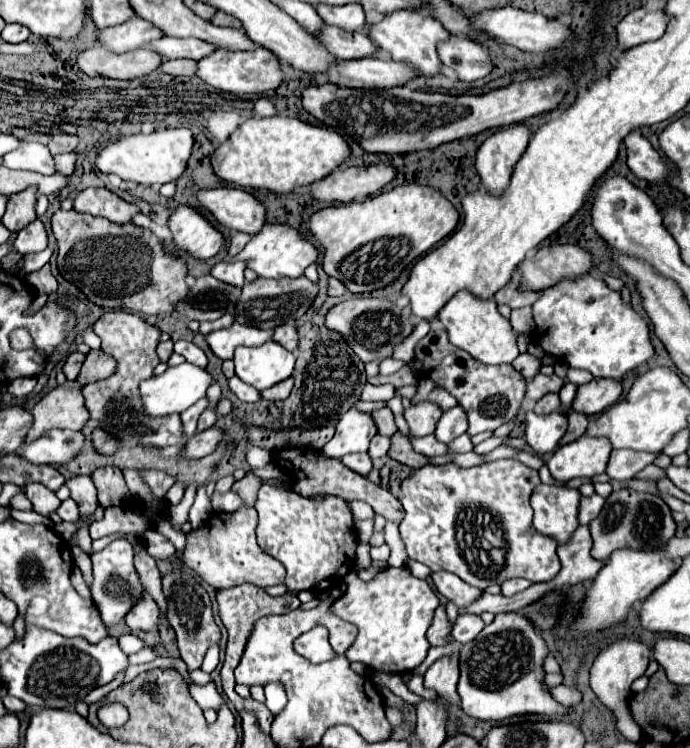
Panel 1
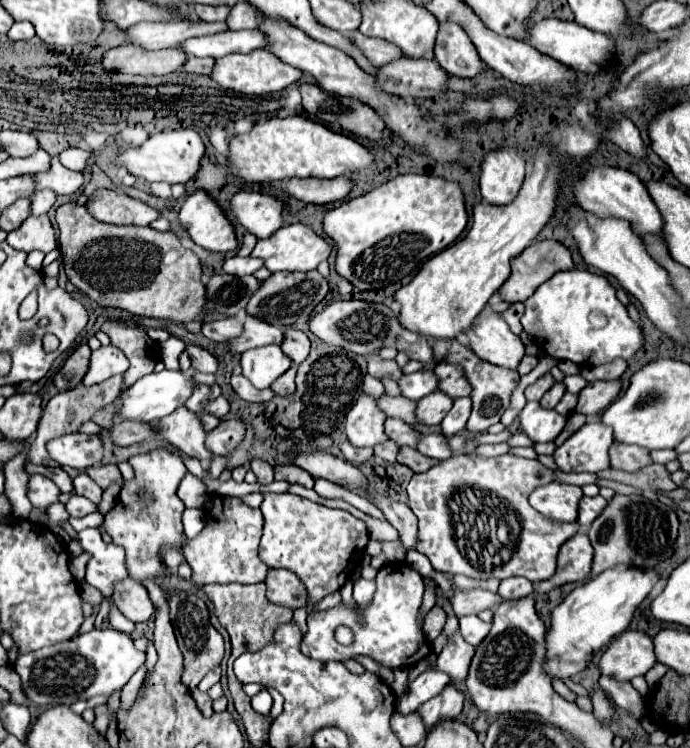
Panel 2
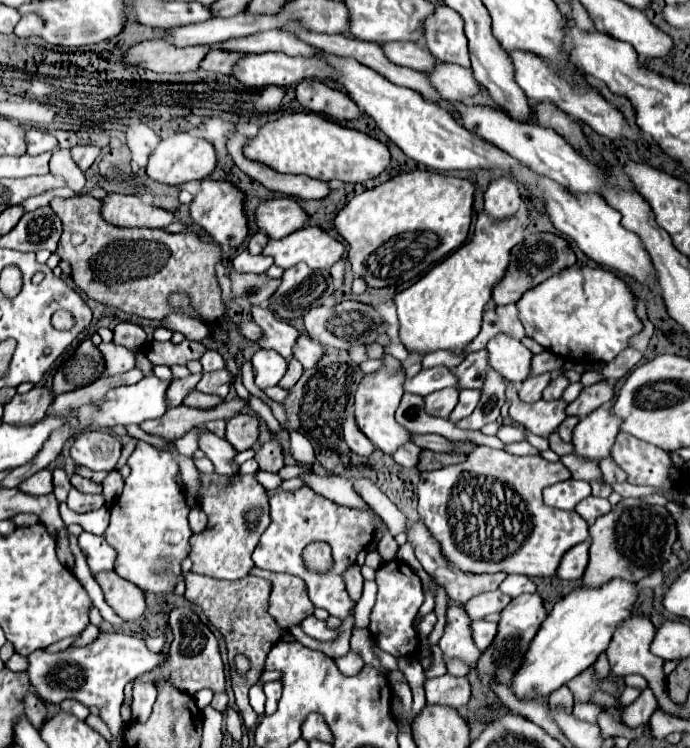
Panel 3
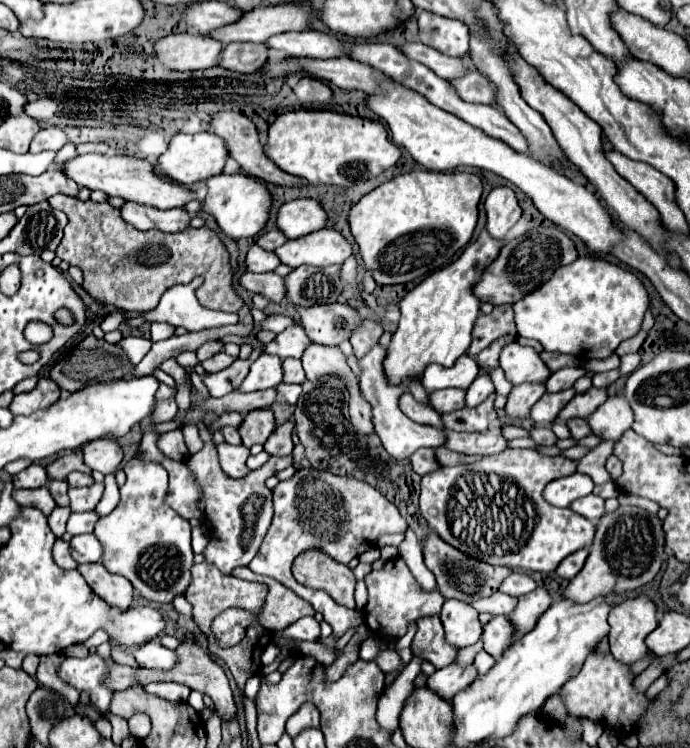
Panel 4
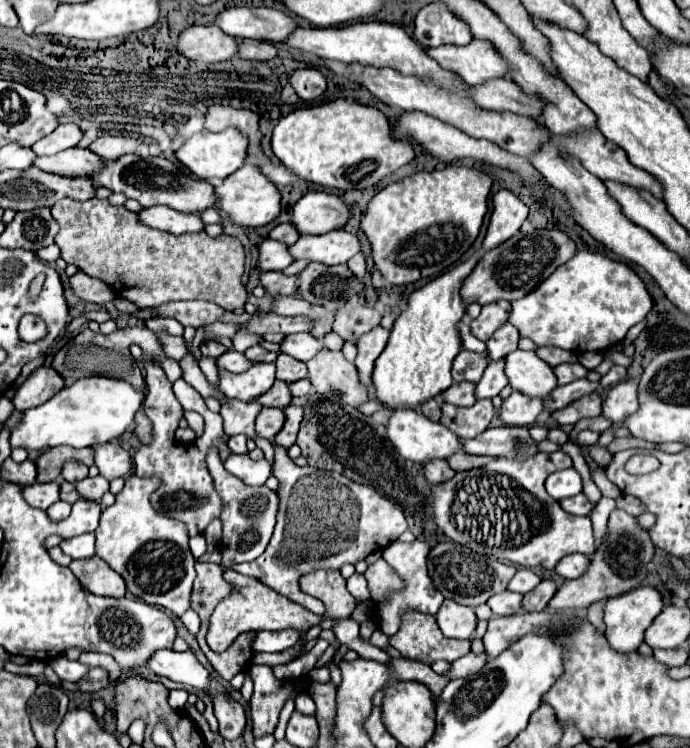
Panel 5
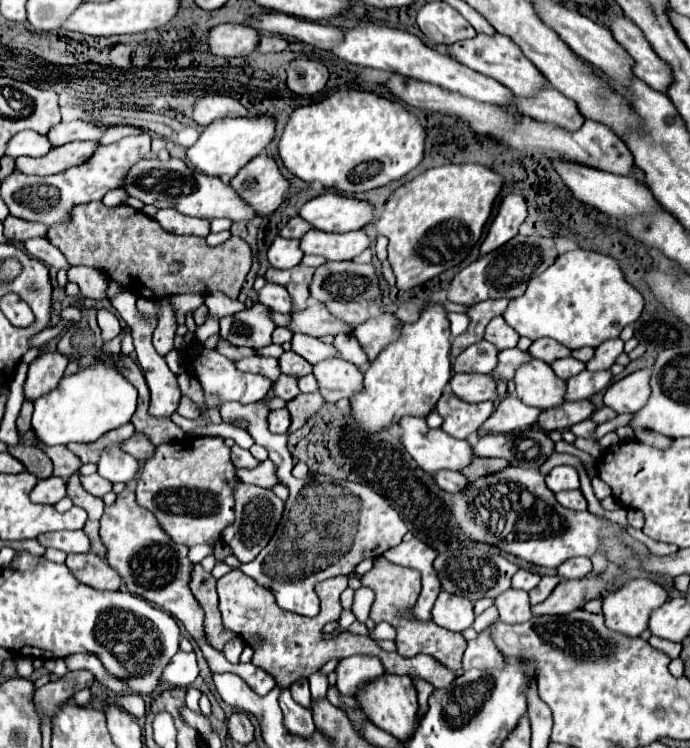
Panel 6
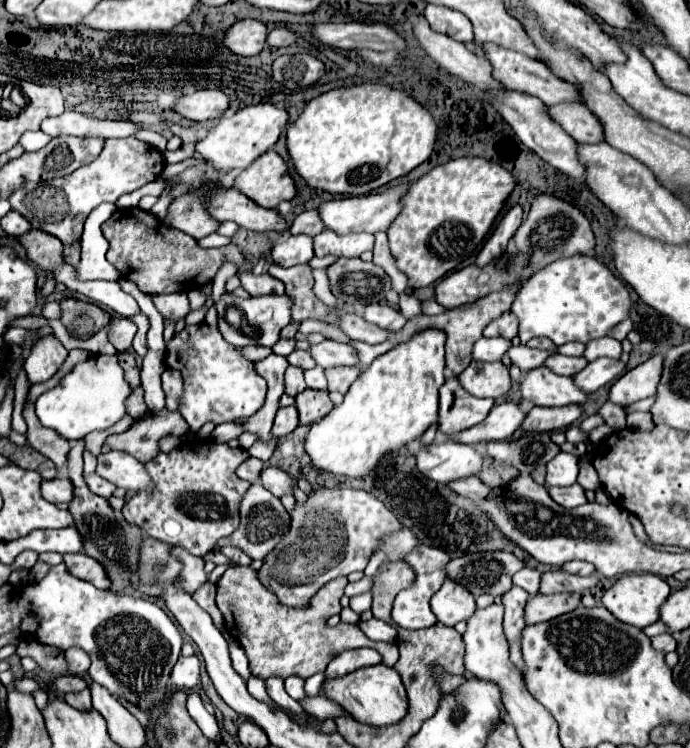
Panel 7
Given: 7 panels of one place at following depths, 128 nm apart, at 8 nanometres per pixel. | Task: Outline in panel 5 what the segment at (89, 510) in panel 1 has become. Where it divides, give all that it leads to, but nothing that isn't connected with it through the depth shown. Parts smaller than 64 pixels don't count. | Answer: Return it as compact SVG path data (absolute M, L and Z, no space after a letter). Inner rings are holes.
M76 460L64 462L64 466L62 466L62 478L64 480L78 482L78 480L82 480L86 476L88 476L88 466L84 466L82 462L76 462Z

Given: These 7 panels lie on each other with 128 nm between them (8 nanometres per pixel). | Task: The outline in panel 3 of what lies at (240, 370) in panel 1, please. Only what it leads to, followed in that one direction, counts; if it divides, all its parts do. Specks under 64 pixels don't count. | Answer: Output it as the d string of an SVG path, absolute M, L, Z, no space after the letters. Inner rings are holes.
M258 350L252 358L252 364L254 364L256 386L262 390L268 386L276 386L286 374L286 366L288 366L288 362L272 350Z

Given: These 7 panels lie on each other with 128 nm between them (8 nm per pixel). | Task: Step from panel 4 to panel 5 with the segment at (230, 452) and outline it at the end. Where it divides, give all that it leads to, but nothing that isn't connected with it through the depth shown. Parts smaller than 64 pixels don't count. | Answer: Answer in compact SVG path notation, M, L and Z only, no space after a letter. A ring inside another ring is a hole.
M236 454L228 456L228 460L224 462L224 468L250 486L262 486L272 472L266 458L252 460L250 456L236 456Z

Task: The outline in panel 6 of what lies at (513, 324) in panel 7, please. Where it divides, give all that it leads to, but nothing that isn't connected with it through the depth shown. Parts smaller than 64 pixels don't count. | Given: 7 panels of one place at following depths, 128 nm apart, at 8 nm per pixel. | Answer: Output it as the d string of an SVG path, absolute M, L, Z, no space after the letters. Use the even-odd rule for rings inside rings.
M496 316L496 318L486 326L486 334L484 334L484 338L486 338L488 342L496 344L498 350L514 348L516 342L518 342L518 334L516 334L516 330L510 328L502 316Z

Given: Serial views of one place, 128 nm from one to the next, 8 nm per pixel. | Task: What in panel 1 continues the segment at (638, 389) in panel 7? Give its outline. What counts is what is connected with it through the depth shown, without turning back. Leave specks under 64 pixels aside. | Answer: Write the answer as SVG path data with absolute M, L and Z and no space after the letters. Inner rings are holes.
M586 434L572 444L560 446L548 460L550 474L556 480L572 480L578 476L596 476L606 470L612 444L602 438L588 438Z

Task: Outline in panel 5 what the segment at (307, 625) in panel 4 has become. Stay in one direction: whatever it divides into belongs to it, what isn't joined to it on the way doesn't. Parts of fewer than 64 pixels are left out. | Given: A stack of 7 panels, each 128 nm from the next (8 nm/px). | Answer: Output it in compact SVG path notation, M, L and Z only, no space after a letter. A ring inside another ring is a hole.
M280 630L280 632L256 632L252 634L252 650L256 652L282 652L294 646L300 640L300 632L296 630Z

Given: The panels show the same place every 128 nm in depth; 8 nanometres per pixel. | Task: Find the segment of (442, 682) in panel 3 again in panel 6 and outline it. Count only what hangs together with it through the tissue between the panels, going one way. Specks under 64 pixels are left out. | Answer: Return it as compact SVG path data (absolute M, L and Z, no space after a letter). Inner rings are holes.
M490 626L484 628L482 632L478 632L478 636L474 640L468 640L464 660L462 660L464 670L470 670L470 668L476 668L476 670L504 668L504 664L506 664L506 658L496 648L496 644L490 636Z

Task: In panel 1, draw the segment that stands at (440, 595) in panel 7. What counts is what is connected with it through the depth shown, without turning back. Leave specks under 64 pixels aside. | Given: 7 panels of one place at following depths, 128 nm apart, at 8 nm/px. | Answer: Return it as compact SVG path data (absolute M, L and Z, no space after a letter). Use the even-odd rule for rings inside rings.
M452 654L452 656L442 656L440 660L436 660L424 674L424 686L426 688L434 688L438 692L438 696L448 702L448 704L456 704L460 700L458 692L456 692L456 684L458 684L458 676L460 676L460 654Z

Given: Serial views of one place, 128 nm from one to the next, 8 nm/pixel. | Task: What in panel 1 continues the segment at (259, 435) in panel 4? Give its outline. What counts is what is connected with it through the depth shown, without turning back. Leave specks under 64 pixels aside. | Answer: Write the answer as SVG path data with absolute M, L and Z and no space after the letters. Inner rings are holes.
M212 426L200 434L194 434L180 454L184 458L204 458L204 456L212 454L222 440L224 440L224 432L216 426Z

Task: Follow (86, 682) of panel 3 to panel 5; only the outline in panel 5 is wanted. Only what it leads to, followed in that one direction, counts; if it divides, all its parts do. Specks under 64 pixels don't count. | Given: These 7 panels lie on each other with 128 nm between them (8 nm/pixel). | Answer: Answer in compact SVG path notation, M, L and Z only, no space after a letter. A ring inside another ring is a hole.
M158 650L150 662L148 668L164 678L170 678L180 684L188 684L194 688L206 688L210 682L208 670L196 660L192 650L186 652L174 652L174 650ZM58 656L58 658L50 660L50 666L60 676L60 680L68 680L68 682L76 682L88 672L88 666L74 662L74 660L68 660L66 656Z

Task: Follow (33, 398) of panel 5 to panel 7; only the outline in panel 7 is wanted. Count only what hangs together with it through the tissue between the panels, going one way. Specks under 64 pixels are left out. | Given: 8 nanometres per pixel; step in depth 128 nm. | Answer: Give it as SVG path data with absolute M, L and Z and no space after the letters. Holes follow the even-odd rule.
M42 336L32 344L30 356L24 360L24 370L28 374L28 380L32 384L36 382L46 382L52 378L62 362L66 360L68 350L60 344L56 336Z

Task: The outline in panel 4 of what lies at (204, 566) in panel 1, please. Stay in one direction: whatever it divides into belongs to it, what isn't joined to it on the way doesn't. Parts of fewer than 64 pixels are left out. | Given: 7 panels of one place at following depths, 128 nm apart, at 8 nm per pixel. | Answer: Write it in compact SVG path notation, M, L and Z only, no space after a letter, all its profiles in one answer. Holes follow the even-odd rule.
M200 422L196 426L198 426L204 446L198 454L190 456L188 464L202 486L202 492L206 498L206 516L208 516L208 520L212 520L214 540L216 540L216 542L208 542L204 556L206 556L206 562L214 564L222 574L230 574L238 566L248 566L250 560L256 556L256 552L268 532L268 526L272 522L272 492L266 488L264 482L274 472L278 472L286 466L292 466L292 456L286 456L286 458L272 456L262 468L252 470L242 480L234 480L228 474L224 474L224 470L220 468L218 456L216 456L216 444L214 444L212 434L208 432L206 424ZM250 496L252 496L252 502L246 502Z

